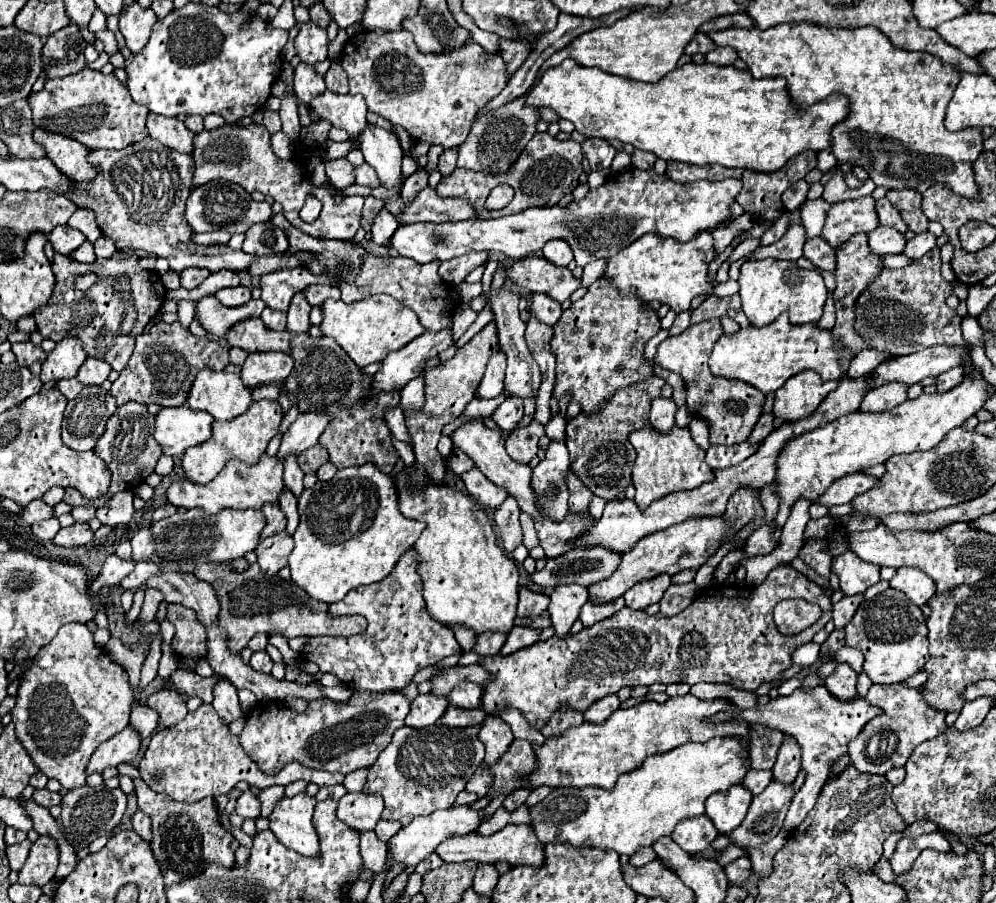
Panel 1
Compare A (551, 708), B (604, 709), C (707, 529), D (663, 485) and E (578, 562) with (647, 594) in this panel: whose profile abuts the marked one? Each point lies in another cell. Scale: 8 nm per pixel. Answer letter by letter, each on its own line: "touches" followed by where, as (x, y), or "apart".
A: touches (634, 607)
B: apart
C: touches (647, 579)
D: apart
E: apart

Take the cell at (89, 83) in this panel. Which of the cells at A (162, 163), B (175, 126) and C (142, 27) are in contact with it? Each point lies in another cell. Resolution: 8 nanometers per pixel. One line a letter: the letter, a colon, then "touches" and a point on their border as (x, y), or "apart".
A: touches (121, 148)
B: touches (145, 125)
C: apart

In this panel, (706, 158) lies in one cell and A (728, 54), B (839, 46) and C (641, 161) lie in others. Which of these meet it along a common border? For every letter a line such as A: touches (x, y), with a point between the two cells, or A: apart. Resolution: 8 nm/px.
A: touches (718, 65)
B: touches (810, 105)
C: touches (647, 151)

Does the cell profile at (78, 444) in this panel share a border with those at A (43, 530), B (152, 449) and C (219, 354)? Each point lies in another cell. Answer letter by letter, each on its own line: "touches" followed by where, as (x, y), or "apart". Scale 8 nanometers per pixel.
A: apart
B: touches (105, 426)
C: touches (113, 397)

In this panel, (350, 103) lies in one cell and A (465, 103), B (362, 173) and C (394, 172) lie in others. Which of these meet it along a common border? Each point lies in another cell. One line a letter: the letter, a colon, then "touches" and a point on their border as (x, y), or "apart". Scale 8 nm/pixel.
A: touches (363, 97)
B: apart
C: touches (361, 132)

